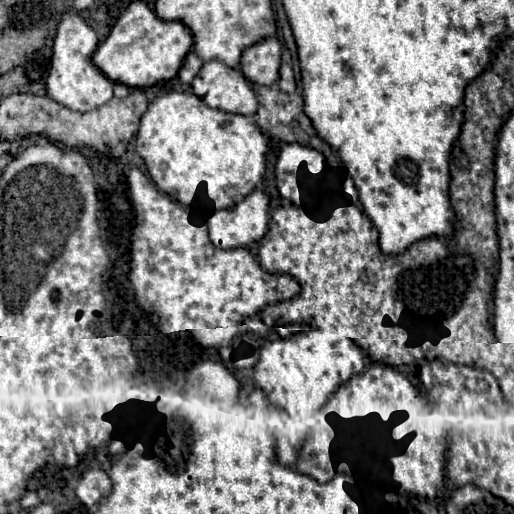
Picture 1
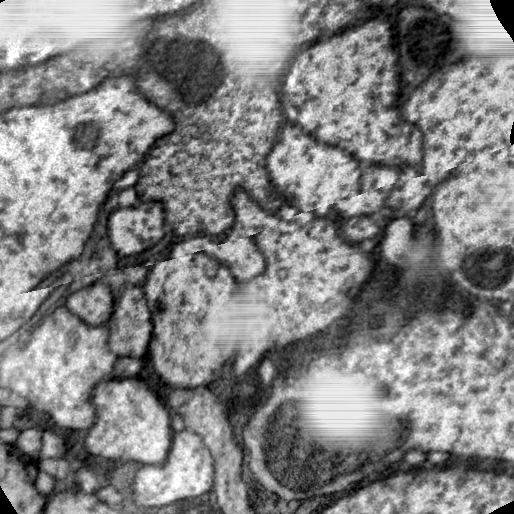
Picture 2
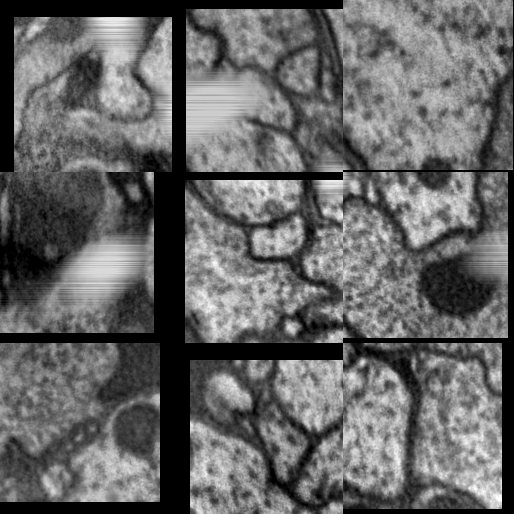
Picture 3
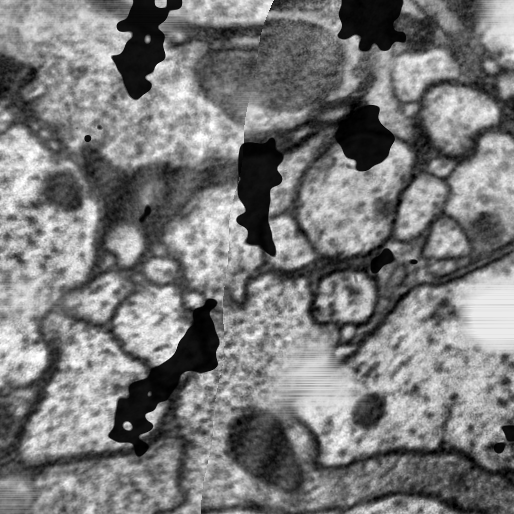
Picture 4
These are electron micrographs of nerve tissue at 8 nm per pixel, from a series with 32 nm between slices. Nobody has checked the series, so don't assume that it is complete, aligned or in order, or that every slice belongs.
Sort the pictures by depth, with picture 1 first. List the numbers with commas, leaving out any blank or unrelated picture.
1, 2, 3, 4

